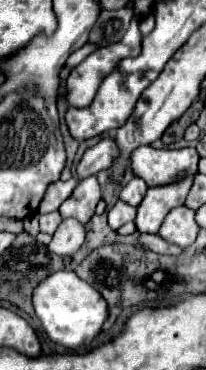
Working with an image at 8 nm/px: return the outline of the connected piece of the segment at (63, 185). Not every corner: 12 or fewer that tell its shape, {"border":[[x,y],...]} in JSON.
{"border":[[72,178],[50,184],[38,214],[58,210],[74,188]]}

